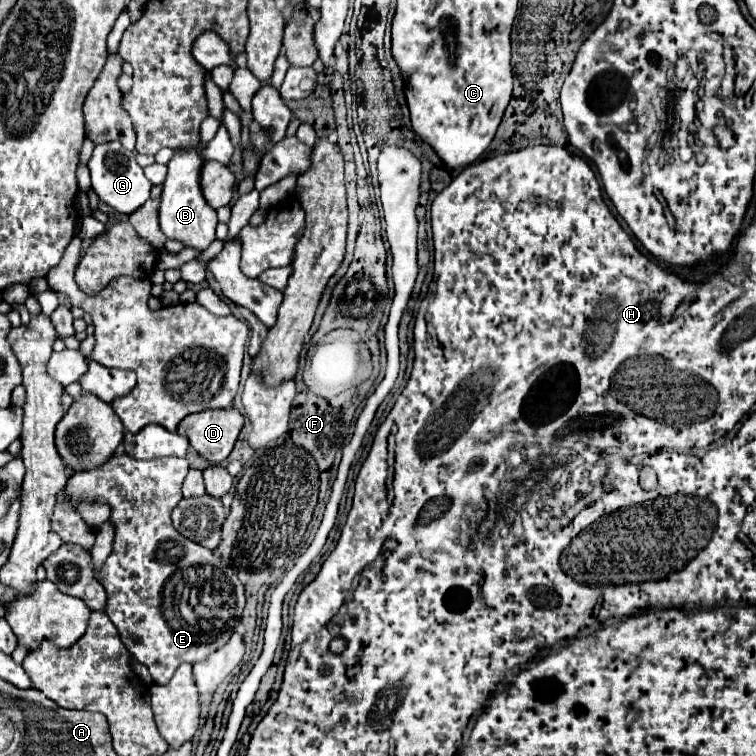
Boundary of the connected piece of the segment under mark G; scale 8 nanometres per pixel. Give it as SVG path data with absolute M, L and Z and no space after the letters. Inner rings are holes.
M107 142L95 146L93 156L89 160L89 170L91 170L91 184L97 196L111 208L115 208L119 214L133 214L139 206L143 206L149 200L149 190L153 184L145 178L143 168L135 162L133 152L125 150L119 142Z

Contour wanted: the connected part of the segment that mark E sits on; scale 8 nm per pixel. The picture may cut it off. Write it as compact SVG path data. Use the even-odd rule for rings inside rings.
M119 454L119 456L113 456L109 462L105 462L105 464L99 466L99 468L93 468L93 470L89 470L89 472L77 472L75 476L69 478L69 482L67 482L67 486L65 486L65 490L69 492L69 496L71 496L71 500L73 500L75 504L87 500L87 502L99 502L99 504L109 504L109 506L111 506L111 522L113 522L115 528L117 528L117 530L115 530L115 544L113 544L111 556L105 560L105 564L101 566L101 570L97 570L97 580L99 580L99 584L101 584L101 586L105 588L105 592L107 592L105 614L107 614L107 616L111 618L111 622L117 626L119 636L121 636L121 642L125 644L125 648L129 650L129 654L131 654L139 664L145 664L145 666L149 668L151 678L153 678L155 684L167 684L167 682L171 680L173 672L179 668L179 664L183 664L183 662L195 664L195 662L199 662L199 660L205 660L205 658L207 658L209 654L213 654L217 648L221 648L221 646L229 640L229 636L231 636L231 632L233 632L237 620L239 620L241 614L243 614L243 606L245 606L245 590L243 590L241 580L235 576L233 568L225 566L223 560L221 560L219 556L215 556L213 550L209 550L209 548L205 548L205 546L201 546L201 544L197 544L197 542L191 542L191 540L187 540L185 536L181 536L181 534L173 528L173 524L171 524L171 510L173 510L173 508L177 506L177 502L183 498L183 496L181 496L181 482L183 482L183 478L187 476L187 470L189 470L189 462L187 462L185 458L161 458L161 460L147 460L147 462L143 460L143 462L141 462L141 460L131 458L129 454Z

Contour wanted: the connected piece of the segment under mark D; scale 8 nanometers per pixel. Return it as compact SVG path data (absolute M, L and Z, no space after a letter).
M235 408L209 410L181 420L177 432L189 438L189 444L209 460L221 464L233 450L233 444L243 428L243 416Z

